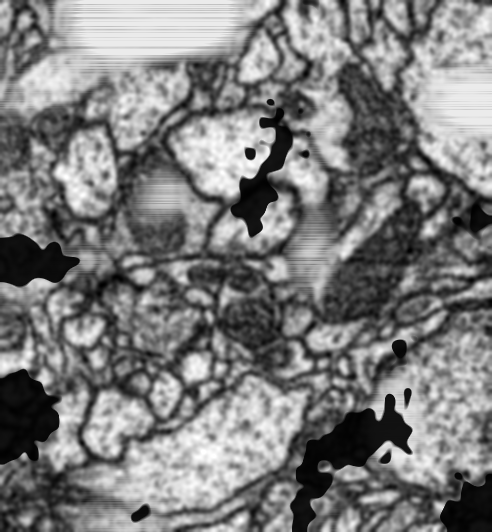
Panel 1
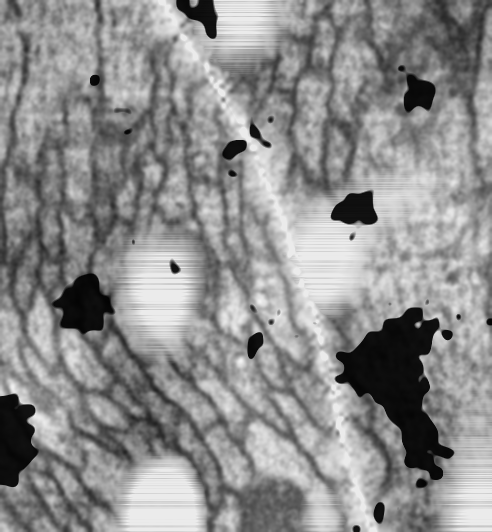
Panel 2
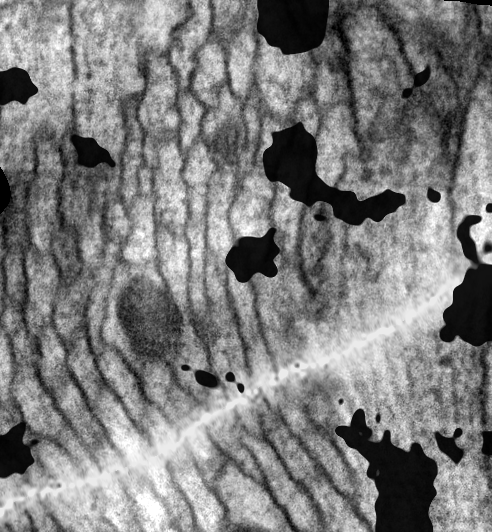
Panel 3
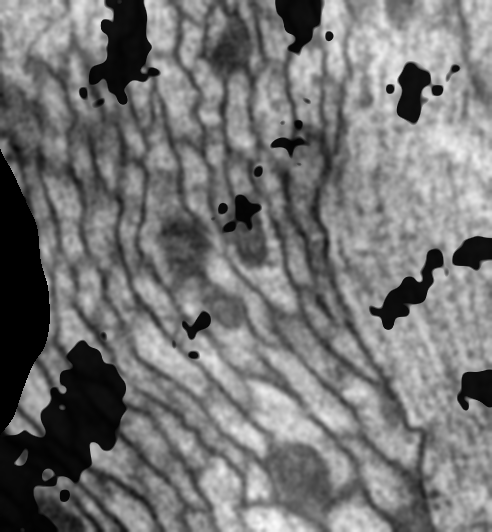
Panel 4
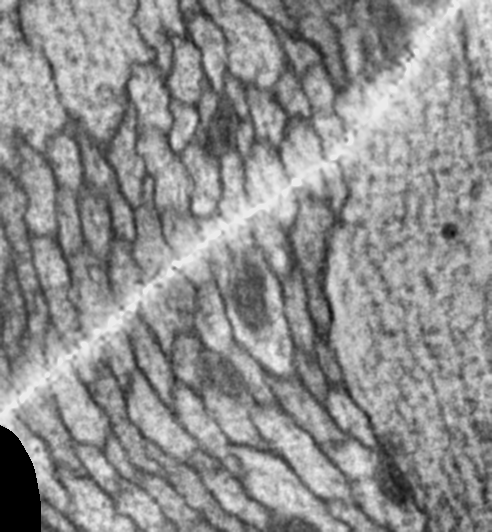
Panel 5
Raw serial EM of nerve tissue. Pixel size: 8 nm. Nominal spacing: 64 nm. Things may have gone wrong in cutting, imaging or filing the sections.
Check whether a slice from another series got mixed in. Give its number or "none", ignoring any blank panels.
1

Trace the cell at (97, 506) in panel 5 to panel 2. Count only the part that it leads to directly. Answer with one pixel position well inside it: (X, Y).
(109, 476)

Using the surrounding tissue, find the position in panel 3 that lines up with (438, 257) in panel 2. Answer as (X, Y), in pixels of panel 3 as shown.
(432, 338)

